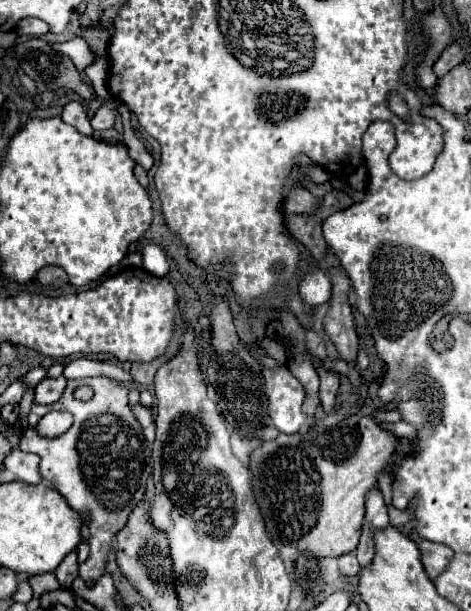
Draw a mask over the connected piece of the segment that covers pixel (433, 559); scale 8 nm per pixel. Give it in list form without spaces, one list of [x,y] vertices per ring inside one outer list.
[[[419,538],[417,544],[419,544],[419,550],[423,554],[423,566],[425,566],[427,576],[431,580],[437,580],[437,576],[441,572],[445,572],[447,564],[451,562],[453,550],[447,548],[447,546],[443,546],[443,544],[435,544],[435,542],[423,540],[423,538]]]

